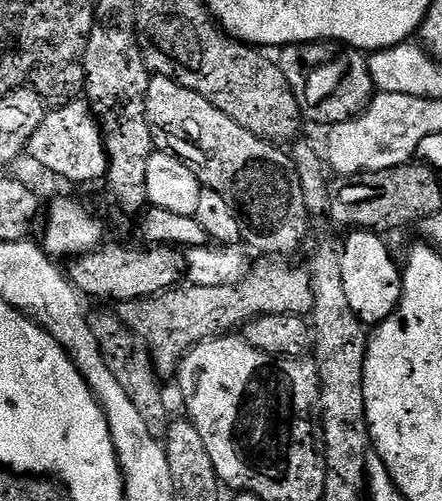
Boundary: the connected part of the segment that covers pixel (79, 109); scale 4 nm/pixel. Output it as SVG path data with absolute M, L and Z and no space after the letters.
M71 100L51 109L31 136L28 154L50 174L59 174L70 182L99 182L106 176L106 145L98 119L82 100Z

